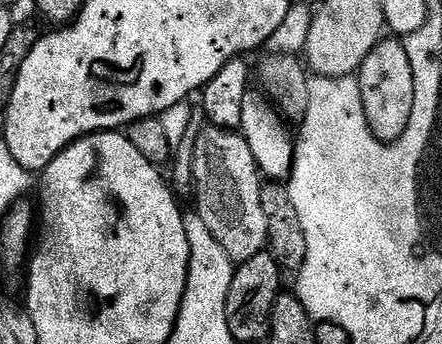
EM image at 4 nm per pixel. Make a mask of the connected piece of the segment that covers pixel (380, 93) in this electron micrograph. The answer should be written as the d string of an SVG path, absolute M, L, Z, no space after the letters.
M383 38L371 50L371 54L367 54L359 69L359 87L361 111L365 113L369 129L386 142L403 135L415 102L415 82L409 55L400 39Z

